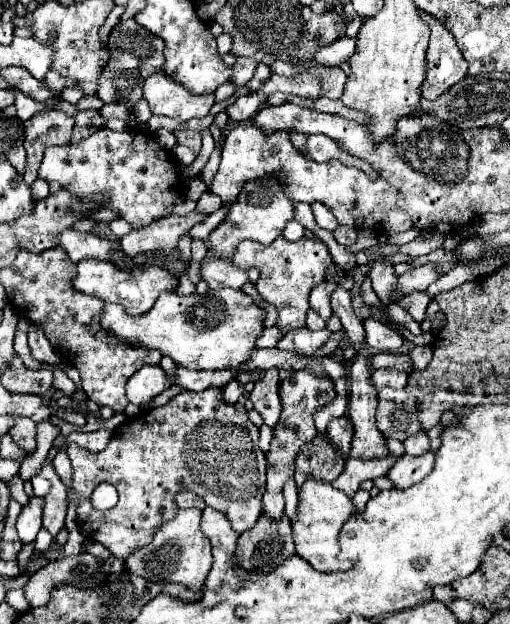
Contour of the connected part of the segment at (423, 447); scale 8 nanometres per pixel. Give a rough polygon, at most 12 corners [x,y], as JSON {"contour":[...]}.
{"contour":[[426,432],[404,440],[406,454],[420,456],[430,450]]}

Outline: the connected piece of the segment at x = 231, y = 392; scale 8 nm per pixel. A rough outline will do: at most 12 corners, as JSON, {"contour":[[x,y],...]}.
{"contour":[[235,379],[223,388],[223,398],[235,404],[244,387]]}

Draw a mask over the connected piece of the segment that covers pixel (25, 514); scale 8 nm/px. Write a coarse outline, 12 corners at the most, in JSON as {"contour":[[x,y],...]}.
{"contour":[[30,498],[16,530],[22,544],[32,542],[42,528],[44,498]]}

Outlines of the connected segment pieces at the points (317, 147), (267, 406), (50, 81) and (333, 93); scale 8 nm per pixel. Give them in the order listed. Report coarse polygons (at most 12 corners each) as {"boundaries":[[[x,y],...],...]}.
{"boundaries":[[[308,136],[304,156],[314,162],[340,160],[364,168],[378,172],[366,160],[348,154],[328,136]],[[268,370],[250,392],[266,426],[280,418],[278,370]],[[50,70],[42,86],[60,92],[64,86],[74,86],[72,80],[62,78]],[[310,64],[320,78],[322,96],[338,100],[346,74],[338,66]]]}

